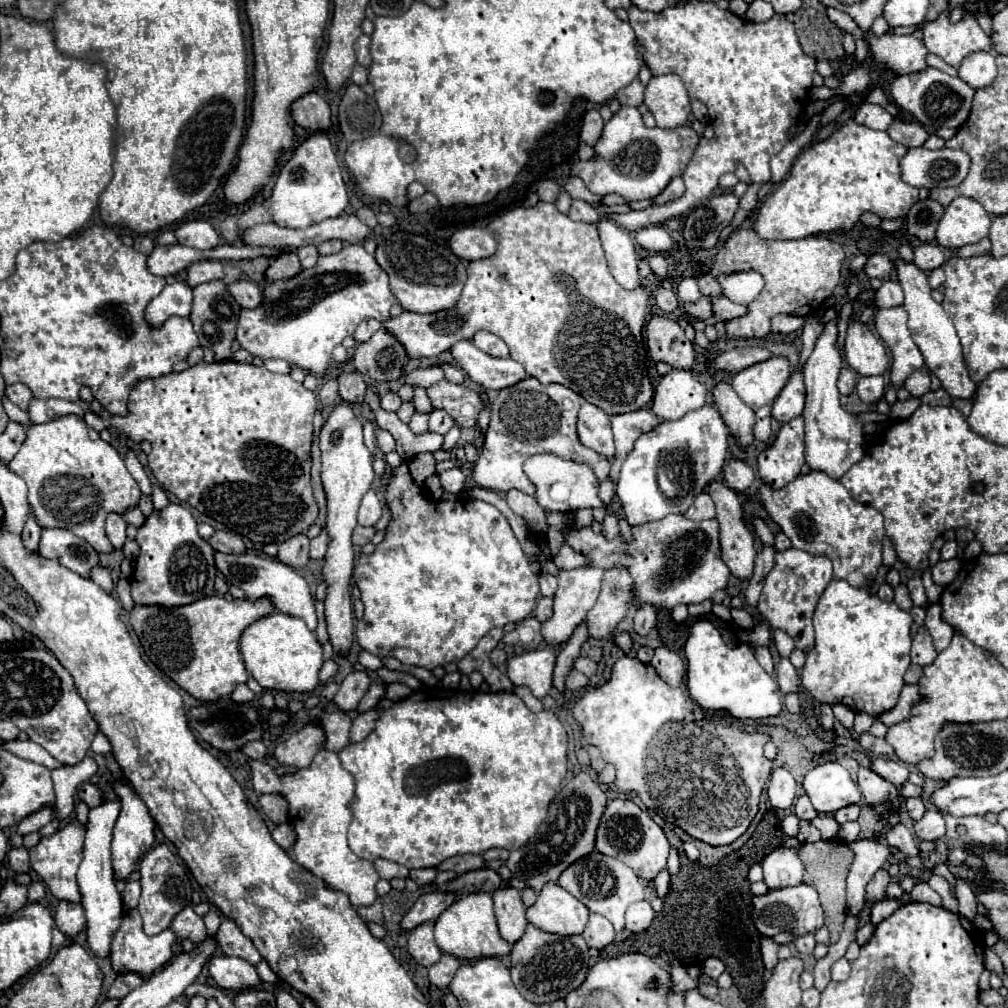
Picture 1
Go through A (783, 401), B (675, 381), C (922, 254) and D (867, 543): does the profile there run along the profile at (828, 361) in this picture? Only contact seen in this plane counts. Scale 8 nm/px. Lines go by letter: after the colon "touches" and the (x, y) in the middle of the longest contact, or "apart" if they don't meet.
A: touches (804, 388)
B: apart
C: apart
D: touches (826, 474)

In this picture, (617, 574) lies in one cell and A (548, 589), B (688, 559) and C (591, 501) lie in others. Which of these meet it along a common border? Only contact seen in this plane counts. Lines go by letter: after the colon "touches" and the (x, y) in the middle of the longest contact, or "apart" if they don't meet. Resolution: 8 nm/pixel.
A: apart
B: touches (630, 578)
C: apart

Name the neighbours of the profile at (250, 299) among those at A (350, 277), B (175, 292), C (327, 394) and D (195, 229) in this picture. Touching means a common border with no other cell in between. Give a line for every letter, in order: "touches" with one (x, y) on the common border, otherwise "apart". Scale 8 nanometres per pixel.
A: touches (258, 301)
B: apart
C: apart
D: apart

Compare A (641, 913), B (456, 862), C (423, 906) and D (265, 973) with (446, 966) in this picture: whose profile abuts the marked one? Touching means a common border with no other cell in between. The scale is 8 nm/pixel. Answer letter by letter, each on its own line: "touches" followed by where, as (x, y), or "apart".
A: apart
B: apart
C: apart
D: apart

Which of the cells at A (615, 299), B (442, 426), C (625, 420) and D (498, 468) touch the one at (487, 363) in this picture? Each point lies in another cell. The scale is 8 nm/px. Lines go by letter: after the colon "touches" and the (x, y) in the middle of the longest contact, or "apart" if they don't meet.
A: touches (521, 365)
B: apart
C: apart
D: touches (510, 385)

